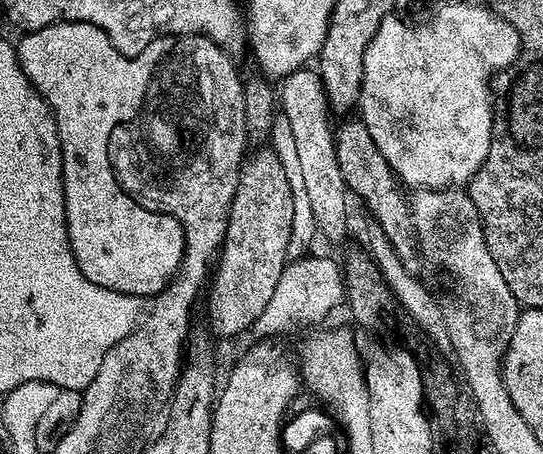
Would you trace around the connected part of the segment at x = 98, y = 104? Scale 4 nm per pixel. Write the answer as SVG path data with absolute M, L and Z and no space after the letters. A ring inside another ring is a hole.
M53 23L44 29L36 29L35 31L25 32L21 36L22 40L17 40L16 50L18 52L18 64L20 69L31 85L42 95L42 100L50 106L50 112L54 115L56 121L56 129L60 137L60 149L62 150L62 188L66 194L66 228L68 229L68 241L70 248L74 254L76 265L80 269L80 273L84 273L84 277L88 277L88 281L92 281L101 287L107 287L113 291L119 291L125 295L135 297L153 297L159 295L166 286L170 284L170 280L178 271L180 261L184 257L184 233L182 225L174 223L162 223L159 215L138 215L138 207L132 206L129 200L122 200L121 197L116 197L116 188L114 183L108 182L108 173L106 171L106 134L108 128L114 126L114 122L119 119L126 119L132 115L134 107L143 107L140 101L141 86L150 83L148 71L142 64L139 56L122 55L112 45L112 41L105 35L96 25L91 23Z

